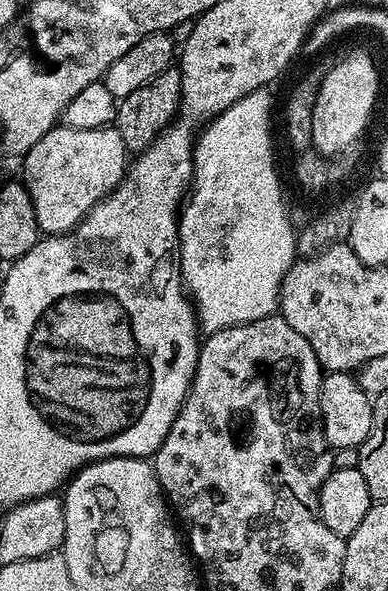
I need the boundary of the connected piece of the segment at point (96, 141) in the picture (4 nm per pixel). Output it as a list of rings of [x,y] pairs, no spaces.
[[[114,125],[98,129],[52,127],[50,133],[30,149],[22,168],[22,182],[34,201],[41,232],[45,236],[64,235],[77,227],[89,209],[120,184],[126,170],[124,155],[122,133]]]

